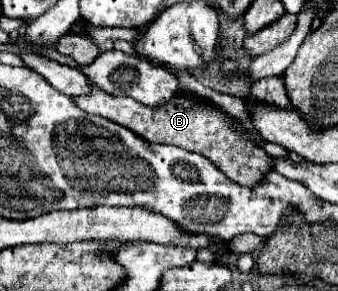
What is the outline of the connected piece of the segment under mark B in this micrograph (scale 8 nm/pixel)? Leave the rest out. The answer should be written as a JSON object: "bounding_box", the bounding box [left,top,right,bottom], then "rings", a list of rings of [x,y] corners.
{"bounding_box":[72,79,274,187],"rings":[[[88,79],[88,85],[90,85],[88,95],[72,97],[72,101],[82,111],[106,117],[106,119],[130,129],[138,137],[146,139],[148,143],[176,145],[186,151],[200,153],[206,159],[210,159],[228,179],[236,181],[238,185],[256,187],[258,183],[264,181],[266,173],[270,173],[274,169],[274,159],[264,149],[254,145],[246,135],[234,131],[234,125],[232,125],[234,119],[224,109],[212,105],[206,99],[190,99],[192,95],[176,93],[174,99],[170,99],[166,105],[146,107],[130,97],[114,97],[114,95],[102,91],[98,85],[94,85],[90,79]]]}

